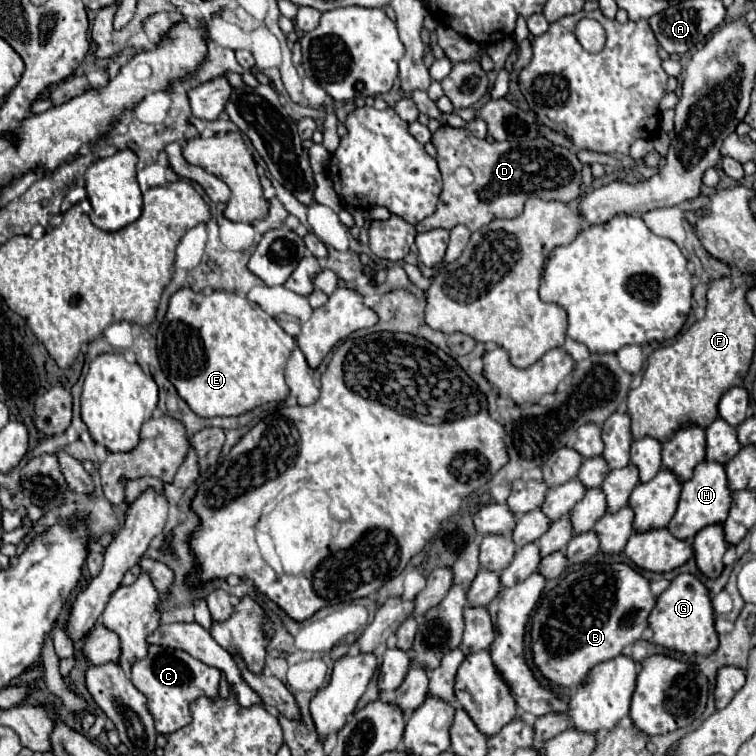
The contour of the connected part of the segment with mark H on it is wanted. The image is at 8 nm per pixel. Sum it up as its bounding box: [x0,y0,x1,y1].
[668,461,732,539]

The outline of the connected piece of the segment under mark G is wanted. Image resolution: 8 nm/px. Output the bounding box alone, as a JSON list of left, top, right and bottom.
[650,573,718,657]

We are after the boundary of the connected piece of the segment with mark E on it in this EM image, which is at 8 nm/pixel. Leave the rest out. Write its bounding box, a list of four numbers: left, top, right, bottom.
[156,287,296,417]

